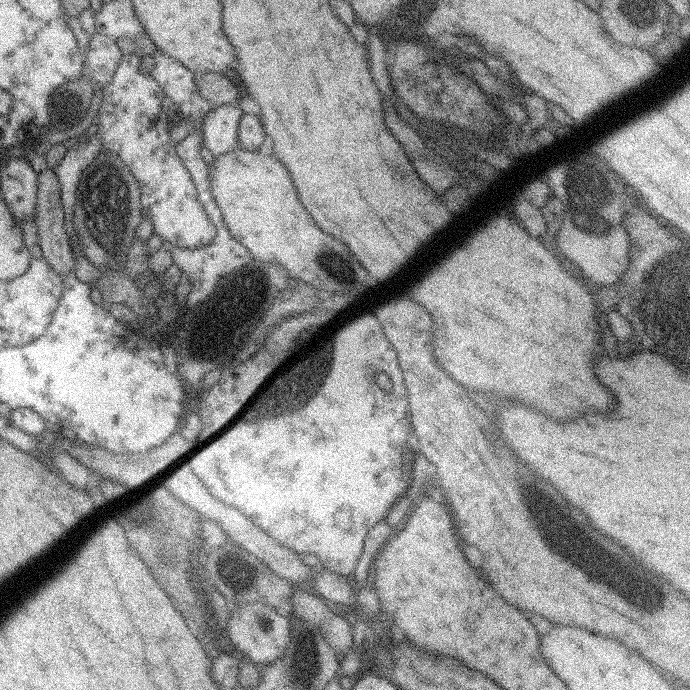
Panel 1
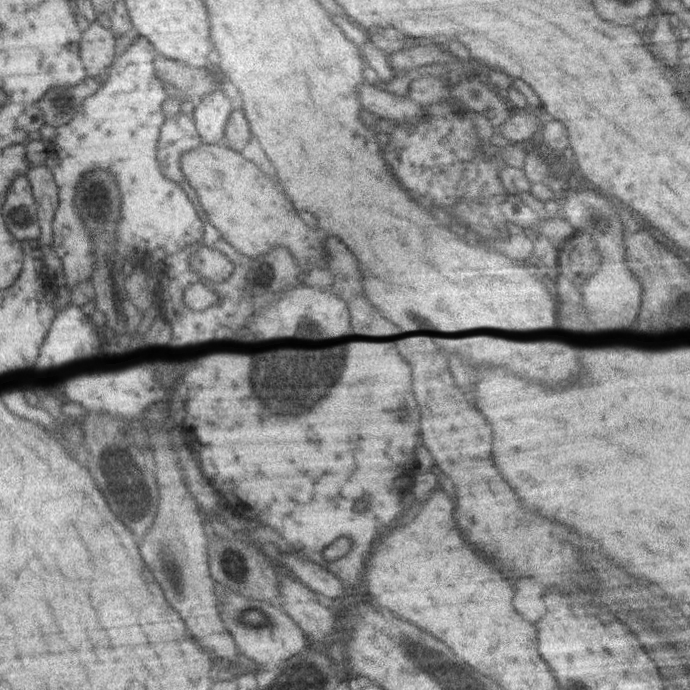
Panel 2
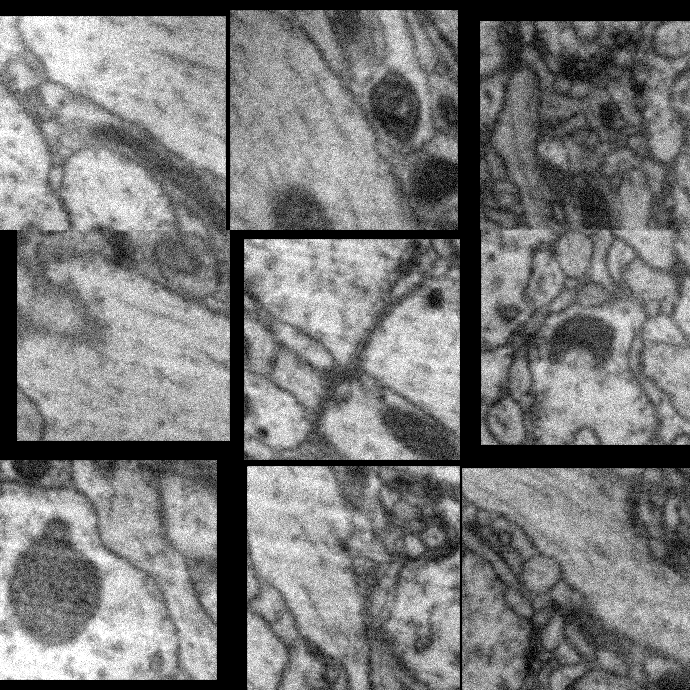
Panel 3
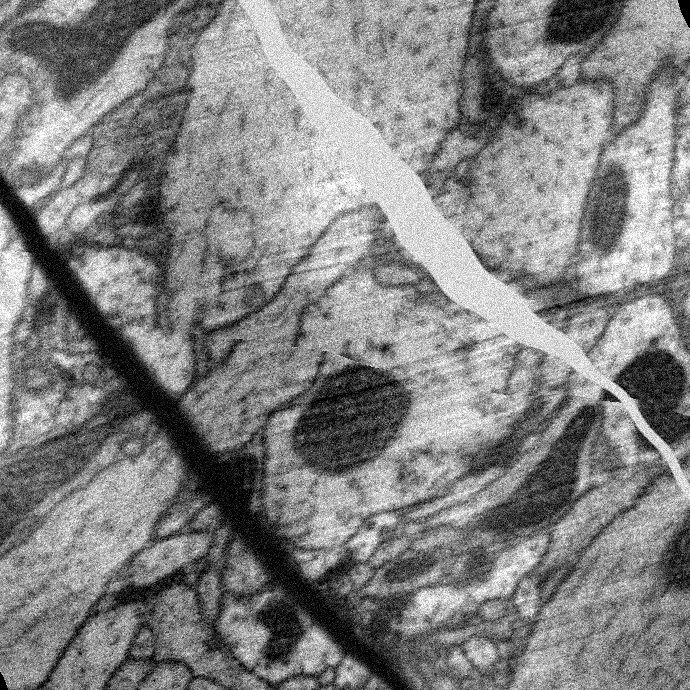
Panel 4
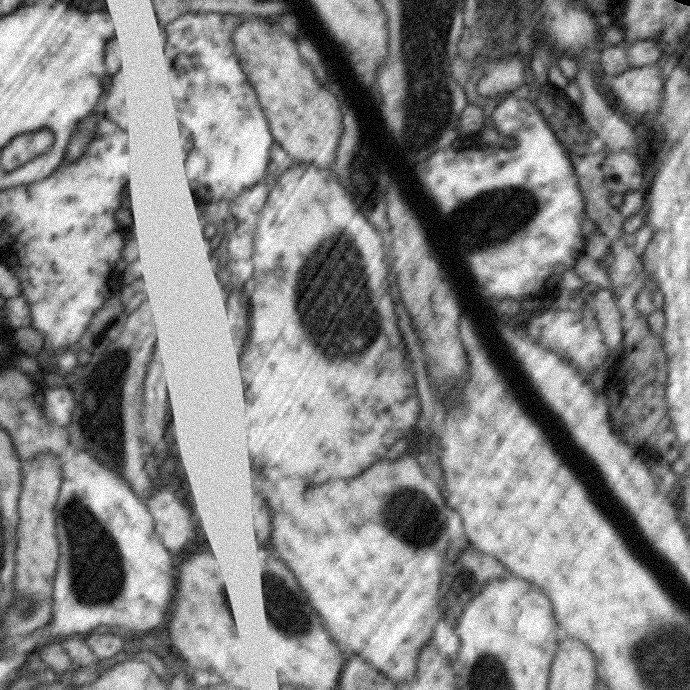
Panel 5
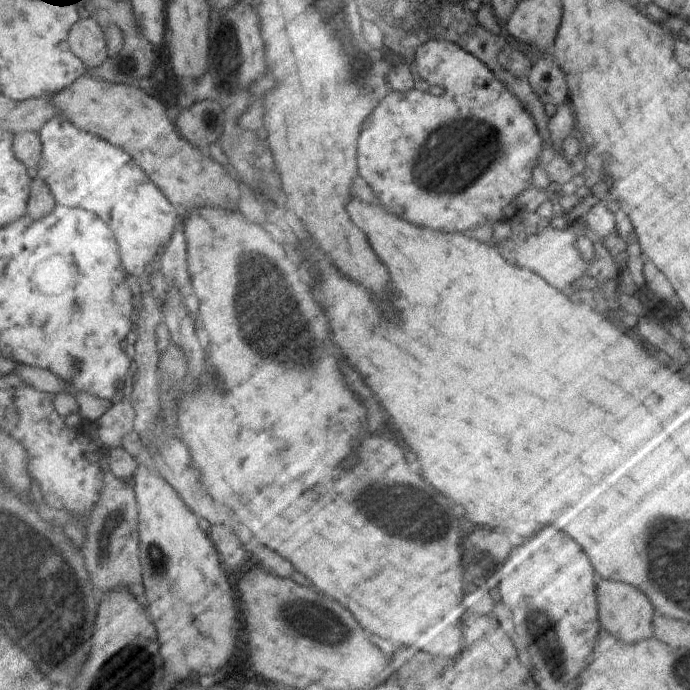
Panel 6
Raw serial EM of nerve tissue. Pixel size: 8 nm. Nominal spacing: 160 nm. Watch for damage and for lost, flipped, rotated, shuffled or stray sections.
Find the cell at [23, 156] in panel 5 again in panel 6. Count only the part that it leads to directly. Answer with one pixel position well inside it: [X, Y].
[64, 305]

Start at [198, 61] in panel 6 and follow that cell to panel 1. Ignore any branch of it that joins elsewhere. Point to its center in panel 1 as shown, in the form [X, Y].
[221, 124]

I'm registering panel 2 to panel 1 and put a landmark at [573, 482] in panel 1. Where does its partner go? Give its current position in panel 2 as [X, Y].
[581, 475]

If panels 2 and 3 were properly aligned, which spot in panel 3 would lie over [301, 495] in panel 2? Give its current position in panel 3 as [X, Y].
[316, 285]

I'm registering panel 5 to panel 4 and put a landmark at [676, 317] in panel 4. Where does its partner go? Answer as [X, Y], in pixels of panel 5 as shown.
[147, 630]

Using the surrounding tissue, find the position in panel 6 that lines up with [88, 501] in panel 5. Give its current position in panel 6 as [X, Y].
[167, 563]

